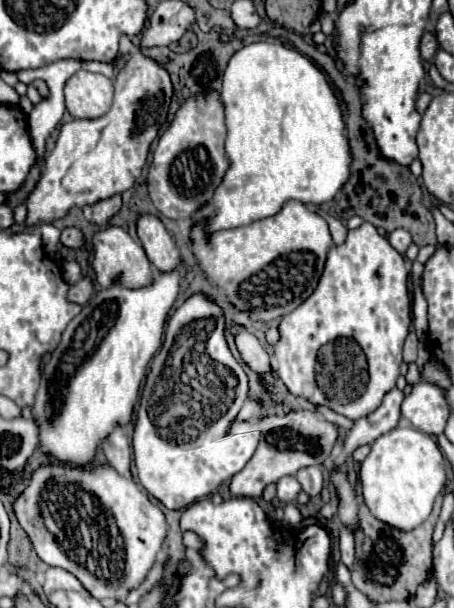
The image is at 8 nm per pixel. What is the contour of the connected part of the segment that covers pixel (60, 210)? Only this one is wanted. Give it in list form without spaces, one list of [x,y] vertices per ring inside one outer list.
[[[139,50],[123,64],[115,78],[111,110],[95,120],[73,120],[61,126],[55,148],[47,154],[41,178],[29,194],[25,226],[51,224],[73,206],[91,206],[129,190],[141,174],[149,146],[165,122],[173,86],[169,74]]]

